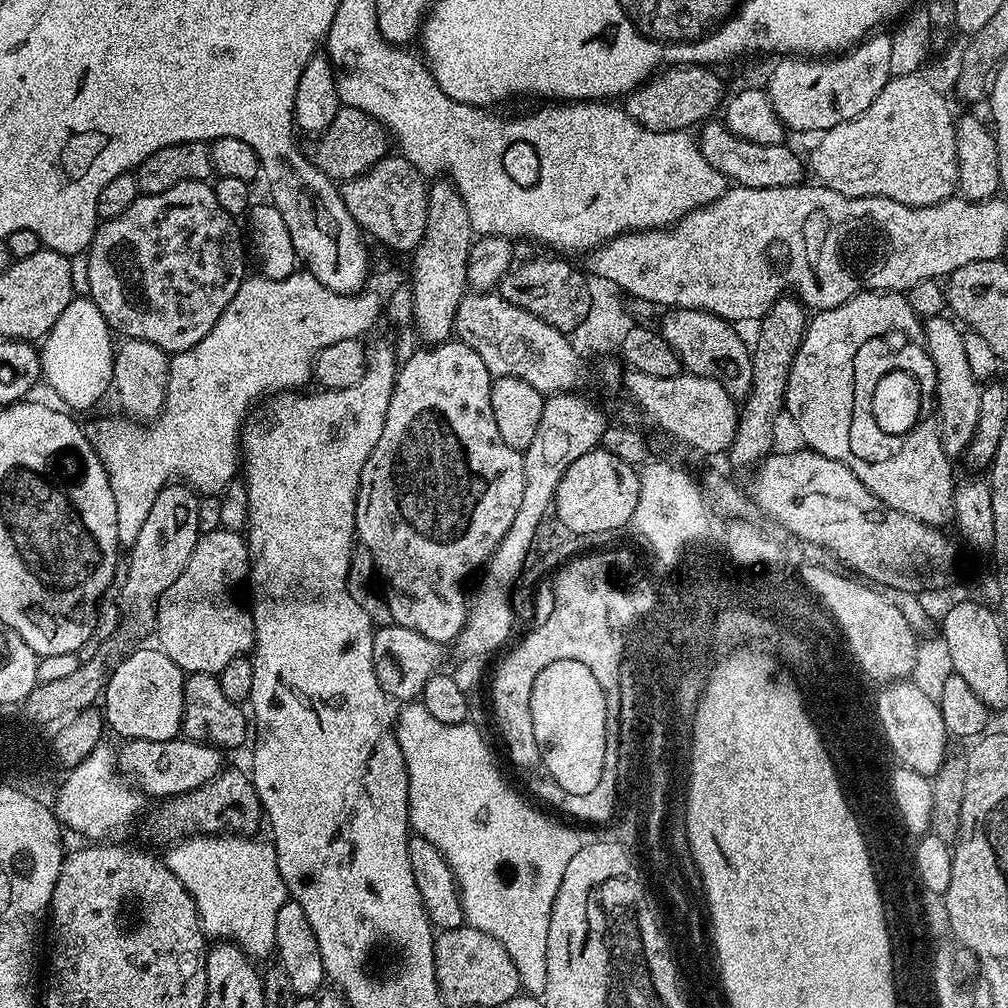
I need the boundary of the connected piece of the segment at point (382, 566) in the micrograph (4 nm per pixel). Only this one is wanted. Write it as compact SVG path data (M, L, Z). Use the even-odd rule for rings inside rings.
M458 338L449 339L443 344L435 346L421 347L421 352L416 352L408 361L399 365L396 374L396 385L392 391L390 398L390 406L386 410L386 422L382 426L382 438L378 438L378 446L374 446L374 450L370 454L370 458L366 458L366 466L362 466L362 478L360 479L360 489L356 495L356 535L359 543L366 546L366 550L370 550L372 555L372 563L375 571L380 571L380 576L389 584L392 589L386 592L386 599L390 606L390 614L393 621L409 630L417 631L418 634L425 635L426 638L432 639L436 643L451 645L453 641L460 635L461 629L464 628L464 620L468 616L468 604L466 603L466 592L460 589L460 583L467 578L472 572L472 567L483 565L487 561L491 551L496 544L506 534L506 530L510 530L510 522L514 522L514 514L518 514L518 505L522 502L522 486L524 485L524 453L515 452L510 446L506 446L506 442L502 442L502 434L498 434L498 425L494 422L494 410L490 410L490 390L492 389L493 375L486 370L486 362L482 362L482 358L478 358L478 354L474 354L474 350L470 350L470 346L466 346Z

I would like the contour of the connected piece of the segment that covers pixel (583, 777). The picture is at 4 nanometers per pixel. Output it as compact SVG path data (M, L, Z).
M555 660L534 678L530 718L534 718L540 763L543 771L563 790L585 794L598 785L606 753L609 715L604 687L594 678L590 666L580 660Z

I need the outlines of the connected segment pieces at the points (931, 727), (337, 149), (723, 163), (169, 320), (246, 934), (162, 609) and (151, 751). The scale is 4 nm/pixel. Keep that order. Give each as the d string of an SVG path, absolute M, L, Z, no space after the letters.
M893 682L881 687L876 700L876 716L884 723L887 747L897 755L901 765L926 777L935 776L949 751L950 737L942 722L940 705L912 682Z
M343 106L338 110L338 114L334 114L334 122L330 122L328 129L315 137L311 143L312 165L333 182L358 178L364 172L369 172L390 152L390 137L384 125L362 110Z
M708 122L699 129L700 153L714 166L714 170L742 188L792 188L805 183L804 168L796 152L783 144L759 144L739 140L723 122Z
M203 180L178 182L178 186L170 186L170 190L166 190L162 194L153 196L141 194L130 206L126 206L126 210L122 210L122 214L118 214L118 218L103 221L93 234L92 243L86 249L88 257L87 295L98 306L98 310L102 310L102 318L106 318L108 327L112 329L113 333L124 338L154 342L154 346L158 346L163 352L169 354L190 350L190 346L202 342L202 338L206 338L206 334L210 334L210 330L214 330L214 322L218 322L218 318L222 318L222 310L226 310L226 306L230 306L234 294L238 294L238 286L242 286L242 282L246 278L246 271L244 272L246 240L245 237L244 240L240 237L240 228L236 224L239 223L230 214L226 214L226 210L222 210L222 206L218 206L218 198L214 198L212 184Z
M235 834L219 836L189 836L173 843L168 853L162 856L178 882L192 896L196 904L196 914L200 918L203 931L220 942L237 944L250 958L264 956L276 946L274 922L278 922L278 910L290 899L288 887L276 865L276 849L271 843L263 844L260 838L249 838Z
M223 526L215 532L206 532L194 546L190 560L186 562L186 570L178 574L174 586L160 596L156 606L155 643L161 652L165 652L185 674L207 672L218 674L230 662L230 658L248 656L256 646L256 627L252 621L252 613L247 607L240 605L236 597L236 587L245 583L248 568L248 546L241 533Z
M187 738L175 740L136 739L125 741L117 755L119 769L134 777L135 785L149 797L171 798L204 785L224 766L223 753L212 745Z

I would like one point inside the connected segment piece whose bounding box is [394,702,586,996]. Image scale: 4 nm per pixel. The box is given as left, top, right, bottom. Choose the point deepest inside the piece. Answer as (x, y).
(509, 860)

